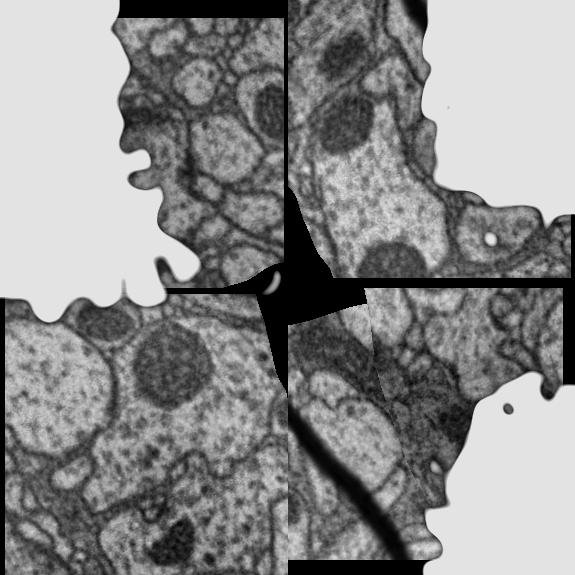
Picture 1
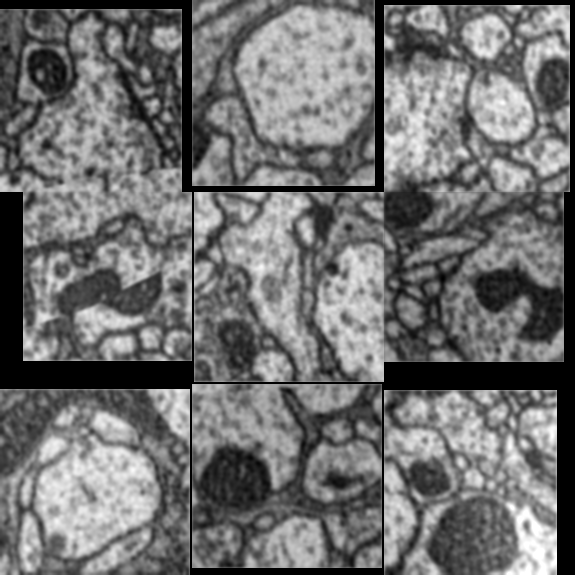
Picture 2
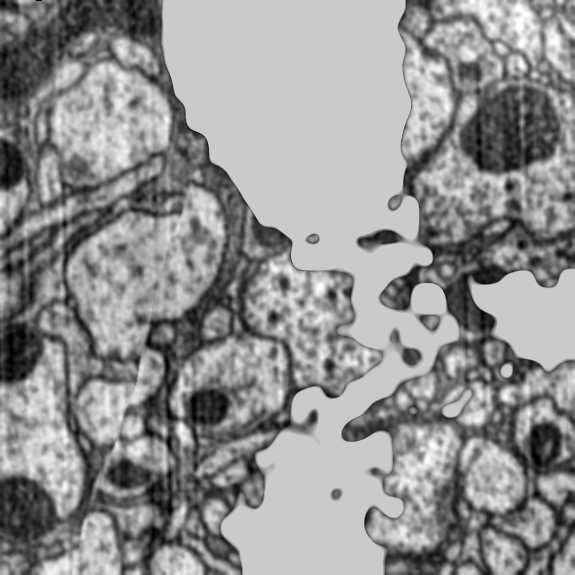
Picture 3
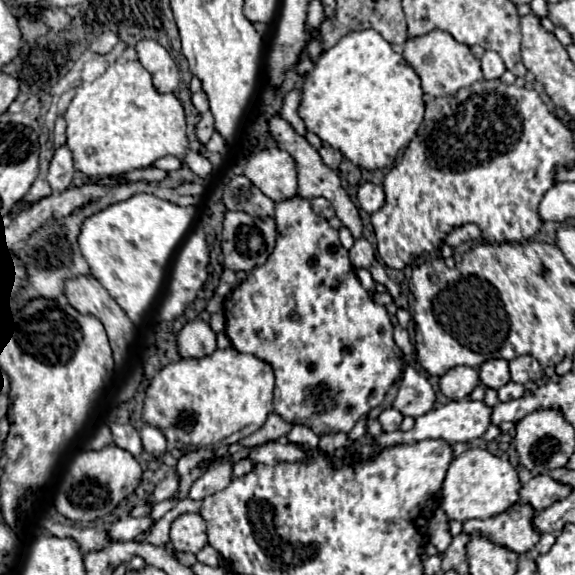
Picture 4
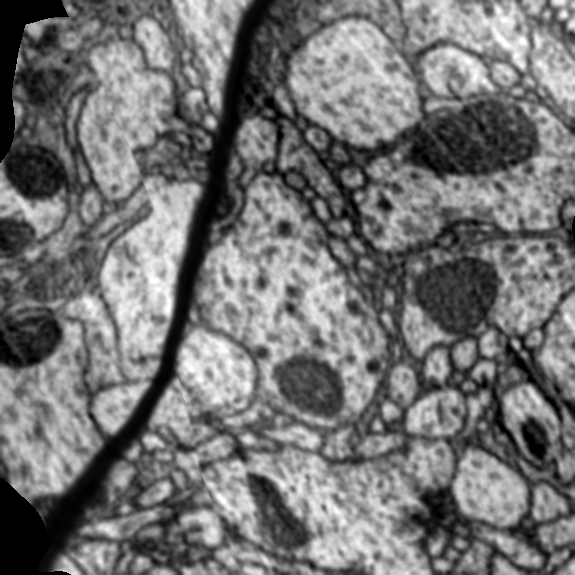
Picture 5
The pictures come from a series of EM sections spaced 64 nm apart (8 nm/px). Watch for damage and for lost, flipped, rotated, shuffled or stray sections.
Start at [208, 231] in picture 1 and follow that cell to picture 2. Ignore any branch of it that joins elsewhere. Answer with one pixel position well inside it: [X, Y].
[467, 174]

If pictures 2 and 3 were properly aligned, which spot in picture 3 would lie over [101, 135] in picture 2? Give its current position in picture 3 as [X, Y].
[327, 294]

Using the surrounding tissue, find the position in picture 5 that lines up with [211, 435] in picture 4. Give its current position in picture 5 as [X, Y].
[198, 410]

